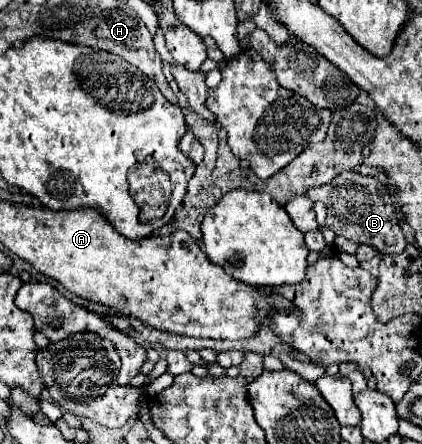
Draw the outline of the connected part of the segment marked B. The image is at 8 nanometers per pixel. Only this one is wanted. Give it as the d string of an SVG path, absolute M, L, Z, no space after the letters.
M345 172L333 178L333 182L311 188L307 196L313 202L323 202L327 208L325 226L337 236L353 240L355 244L371 244L383 254L399 254L405 250L405 234L399 226L393 198L385 184L377 182L373 176L361 176L359 172Z

